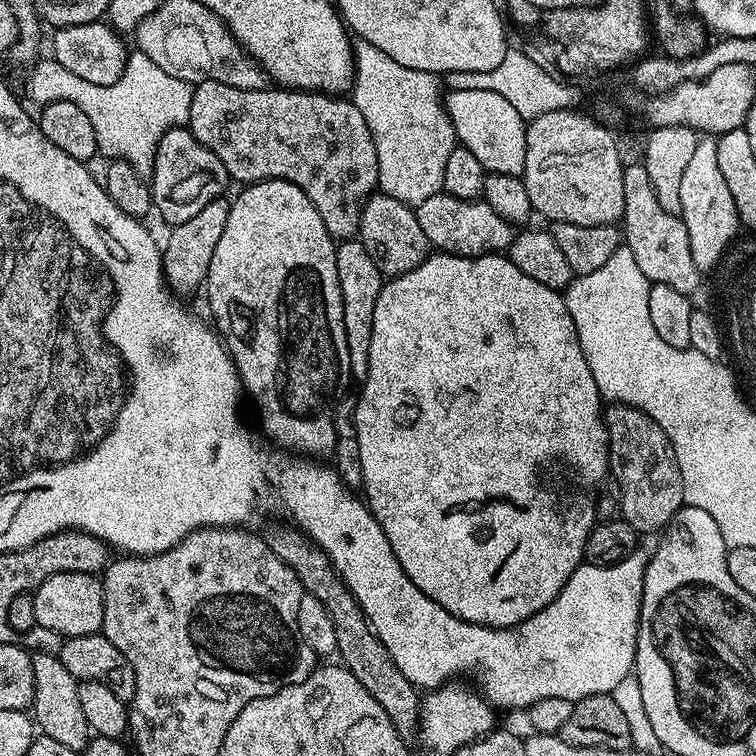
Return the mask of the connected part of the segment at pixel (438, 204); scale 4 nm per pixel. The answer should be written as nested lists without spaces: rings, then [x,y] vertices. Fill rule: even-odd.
[[[441,191],[434,198],[426,198],[415,208],[418,226],[426,234],[429,245],[452,256],[486,256],[503,253],[512,244],[514,228],[483,200],[454,198],[449,192]]]

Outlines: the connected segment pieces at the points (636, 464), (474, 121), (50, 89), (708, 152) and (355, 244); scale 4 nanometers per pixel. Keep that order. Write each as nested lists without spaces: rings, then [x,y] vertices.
[[[609,403],[603,413],[608,431],[610,476],[621,492],[620,515],[637,533],[659,533],[685,507],[682,470],[678,470],[674,446],[662,426],[634,406]]]
[[[451,90],[444,101],[457,141],[482,163],[485,173],[523,175],[527,123],[509,101],[490,90]]]
[[[138,50],[129,55],[123,74],[110,86],[85,82],[51,58],[37,59],[30,71],[28,96],[36,106],[50,102],[74,102],[74,106],[82,106],[86,118],[94,125],[97,149],[112,160],[128,160],[145,178],[152,175],[155,151],[162,136],[171,128],[187,125],[190,118],[193,85],[174,78],[174,74],[166,74],[162,66],[150,62],[150,58]]]
[[[697,139],[694,155],[690,157],[686,170],[682,170],[680,197],[682,210],[679,217],[684,221],[686,234],[690,234],[690,254],[694,254],[694,266],[698,266],[701,273],[711,273],[720,264],[724,253],[732,248],[738,236],[736,231],[742,228],[734,198],[730,195],[730,186],[726,186],[722,169],[718,166],[715,139]]]
[[[359,238],[341,240],[336,244],[336,265],[342,294],[342,314],[352,380],[363,382],[368,373],[368,347],[374,330],[374,306],[378,302],[378,294],[384,289],[386,280],[381,276],[378,266],[374,266],[374,258],[370,258],[366,246],[362,246]]]

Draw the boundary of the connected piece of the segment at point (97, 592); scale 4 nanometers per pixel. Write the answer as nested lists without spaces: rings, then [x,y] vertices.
[[[59,572],[46,582],[36,585],[32,592],[34,598],[34,618],[43,631],[56,632],[65,638],[85,636],[100,632],[104,627],[104,585],[99,575],[90,572]]]

